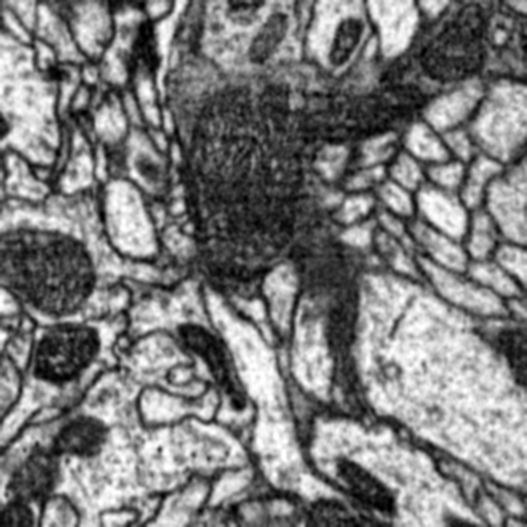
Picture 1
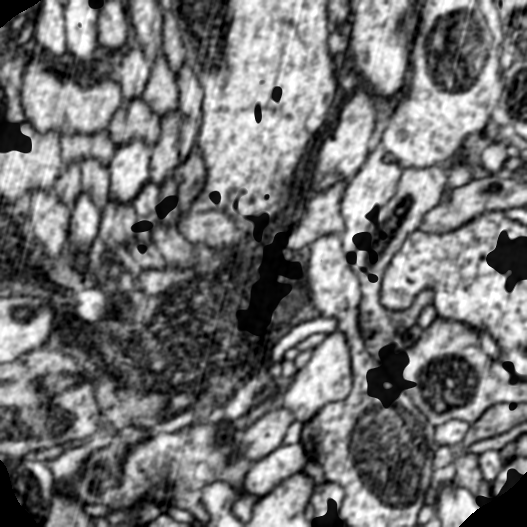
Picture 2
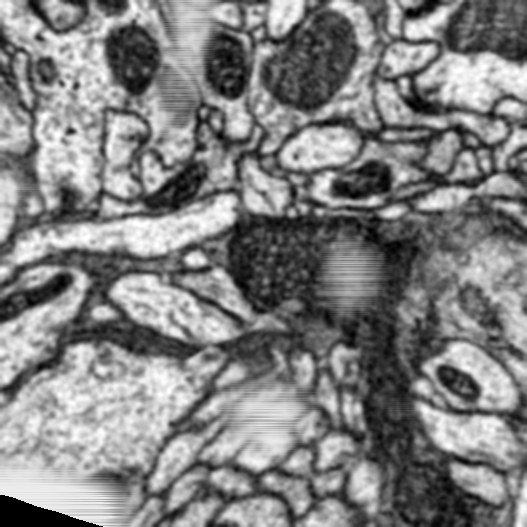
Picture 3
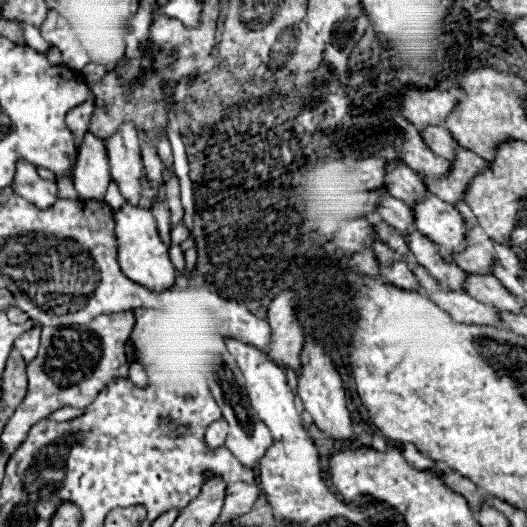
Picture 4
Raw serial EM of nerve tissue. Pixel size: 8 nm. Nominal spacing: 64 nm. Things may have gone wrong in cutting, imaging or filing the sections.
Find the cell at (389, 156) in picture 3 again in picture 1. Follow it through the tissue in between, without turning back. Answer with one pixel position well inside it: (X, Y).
(142, 163)

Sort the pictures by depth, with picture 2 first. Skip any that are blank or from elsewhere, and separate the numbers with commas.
2, 4, 1, 3

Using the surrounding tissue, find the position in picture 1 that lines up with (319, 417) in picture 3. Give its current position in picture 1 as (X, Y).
(409, 174)

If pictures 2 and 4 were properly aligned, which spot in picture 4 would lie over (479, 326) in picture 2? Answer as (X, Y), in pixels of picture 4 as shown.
(102, 419)

